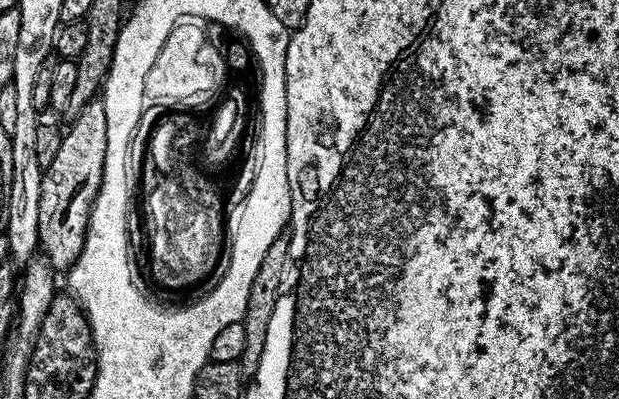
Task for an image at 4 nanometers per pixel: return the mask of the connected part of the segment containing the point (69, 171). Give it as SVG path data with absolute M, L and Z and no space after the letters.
M96 99L88 103L79 113L70 118L71 126L66 127L60 139L60 146L53 163L43 170L41 179L41 207L39 208L39 244L42 256L46 257L52 269L56 271L70 270L71 264L79 258L85 243L87 223L91 214L91 204L101 185L103 168L105 167L105 107L102 100Z

